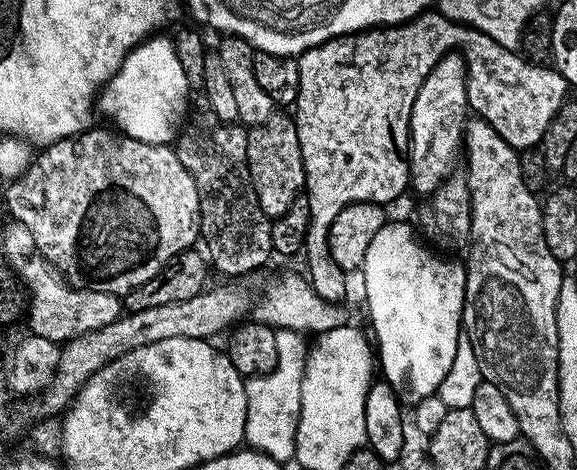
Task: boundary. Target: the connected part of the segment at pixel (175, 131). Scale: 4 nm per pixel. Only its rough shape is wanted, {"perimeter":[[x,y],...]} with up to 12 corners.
{"perimeter":[[174,39],[143,41],[97,93],[129,138],[171,144],[189,115]]}

